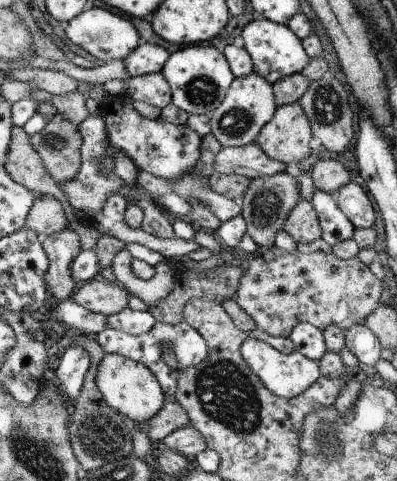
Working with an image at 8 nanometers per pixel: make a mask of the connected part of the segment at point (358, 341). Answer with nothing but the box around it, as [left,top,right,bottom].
[345,324,381,367]

